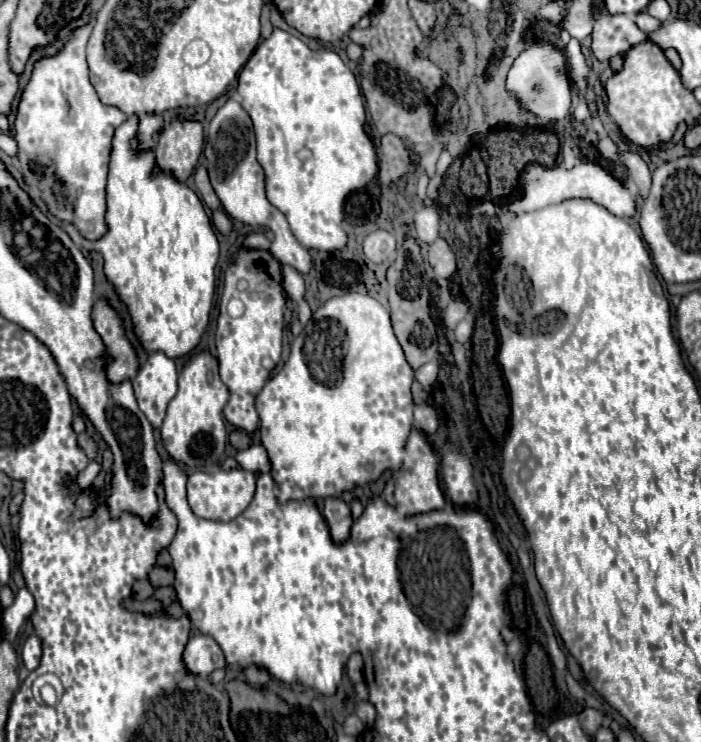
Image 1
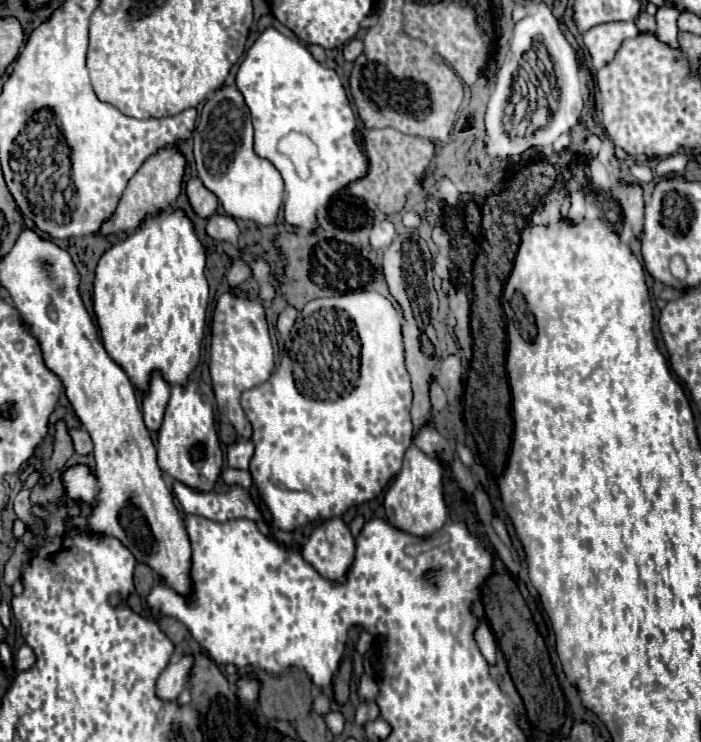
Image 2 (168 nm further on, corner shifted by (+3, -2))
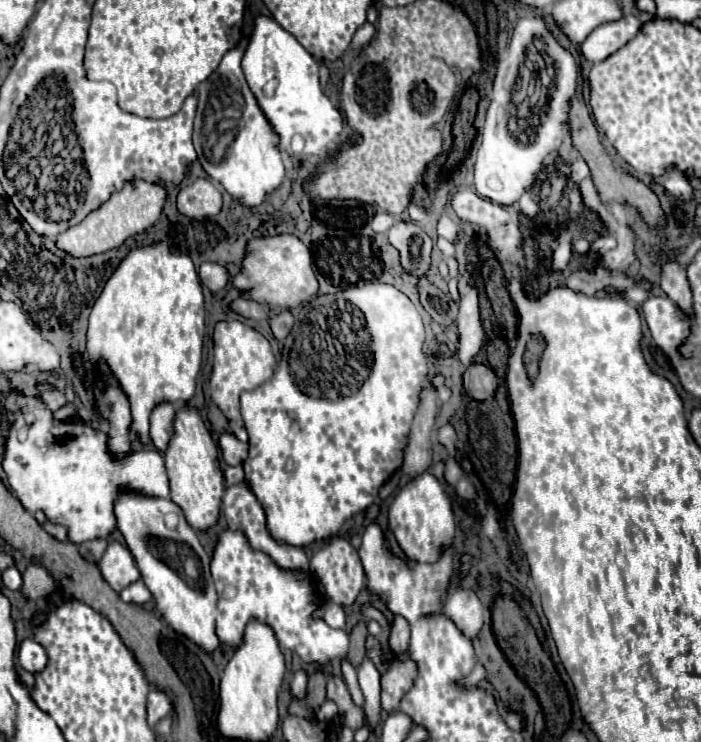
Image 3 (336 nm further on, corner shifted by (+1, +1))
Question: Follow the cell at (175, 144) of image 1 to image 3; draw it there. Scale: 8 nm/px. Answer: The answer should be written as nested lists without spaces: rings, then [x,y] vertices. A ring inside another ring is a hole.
[[[139,178],[127,182],[123,190],[111,194],[111,198],[99,208],[93,210],[81,224],[71,226],[67,232],[57,236],[57,246],[69,252],[71,256],[93,256],[121,246],[129,236],[135,236],[155,224],[167,202],[167,188],[163,184],[149,184]]]

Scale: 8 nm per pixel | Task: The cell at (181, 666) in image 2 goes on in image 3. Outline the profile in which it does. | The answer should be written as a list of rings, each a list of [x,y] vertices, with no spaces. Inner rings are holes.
[[[151,688],[149,692],[149,702],[147,702],[147,716],[149,716],[149,724],[155,726],[163,716],[167,716],[169,712],[173,712],[173,702],[171,698],[159,690],[159,688]]]

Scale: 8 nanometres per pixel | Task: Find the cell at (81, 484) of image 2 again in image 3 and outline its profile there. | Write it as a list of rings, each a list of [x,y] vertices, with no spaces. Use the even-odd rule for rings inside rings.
[[[11,394],[9,408],[15,412],[15,424],[9,428],[3,470],[9,476],[11,490],[21,500],[27,512],[43,510],[51,522],[67,526],[69,542],[81,544],[85,540],[105,538],[111,534],[111,530],[115,528],[113,500],[121,488],[131,488],[135,492],[143,492],[159,498],[169,496],[169,480],[165,474],[161,454],[157,450],[135,450],[127,454],[123,460],[115,460],[115,456],[111,456],[107,450],[105,432],[95,430],[93,426],[81,420],[55,422],[51,418],[51,410],[41,400],[27,398],[23,394]]]

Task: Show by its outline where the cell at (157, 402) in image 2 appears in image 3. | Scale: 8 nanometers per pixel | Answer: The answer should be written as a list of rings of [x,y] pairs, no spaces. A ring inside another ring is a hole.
[[[161,402],[151,412],[151,428],[149,436],[153,444],[163,452],[167,448],[169,436],[171,436],[171,422],[175,416],[175,406],[171,402]]]

